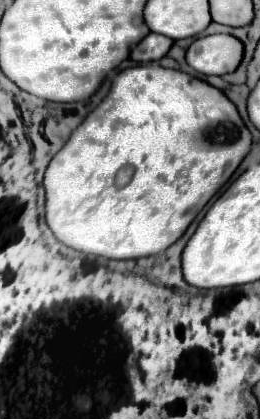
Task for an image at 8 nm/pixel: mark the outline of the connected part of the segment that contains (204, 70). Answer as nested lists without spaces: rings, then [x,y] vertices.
[[[213,34],[195,40],[187,50],[187,64],[201,74],[223,76],[241,64],[243,44],[229,34]]]

